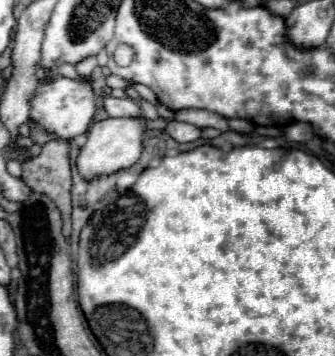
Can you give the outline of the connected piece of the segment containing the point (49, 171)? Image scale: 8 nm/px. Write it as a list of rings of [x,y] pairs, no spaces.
[[[61,139],[43,145],[39,157],[31,157],[23,165],[23,179],[33,191],[51,197],[63,217],[63,233],[73,233],[71,229],[71,161],[69,145]]]

